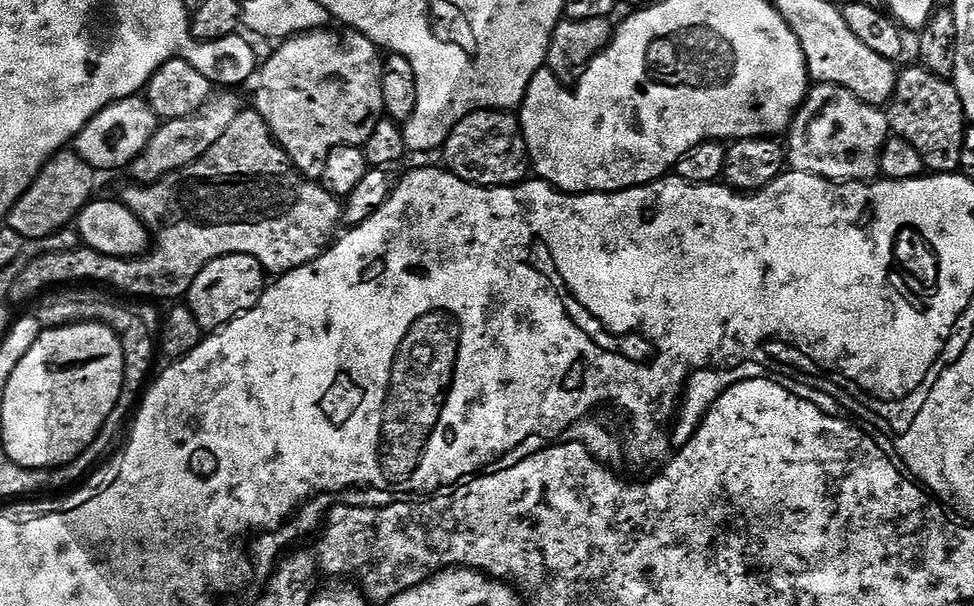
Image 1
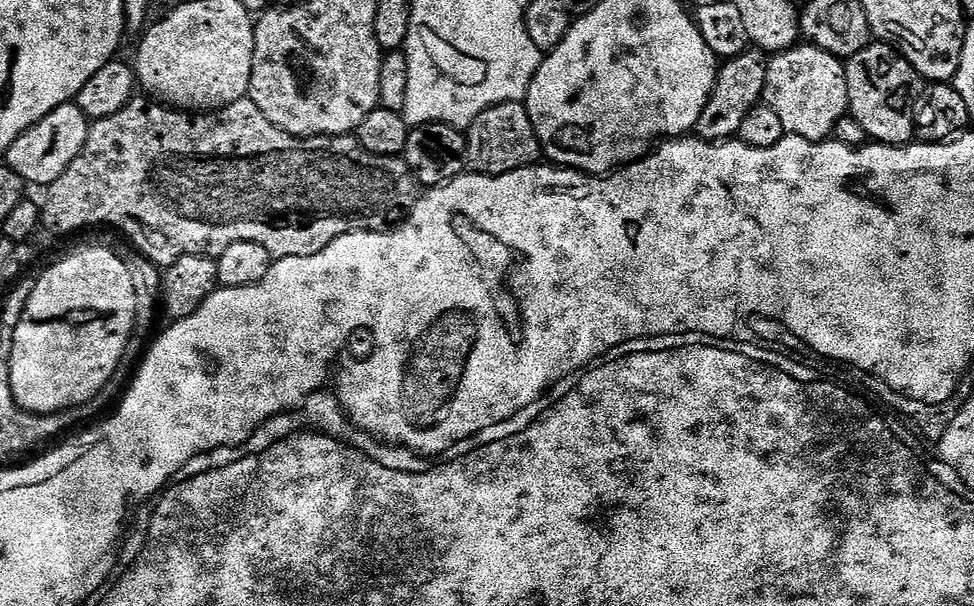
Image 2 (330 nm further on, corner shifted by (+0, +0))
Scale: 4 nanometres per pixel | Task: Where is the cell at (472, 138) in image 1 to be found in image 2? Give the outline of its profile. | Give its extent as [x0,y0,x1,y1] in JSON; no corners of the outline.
[466,102,542,176]

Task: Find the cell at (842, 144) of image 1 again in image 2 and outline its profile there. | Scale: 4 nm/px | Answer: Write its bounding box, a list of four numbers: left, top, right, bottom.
[763,42,849,140]

